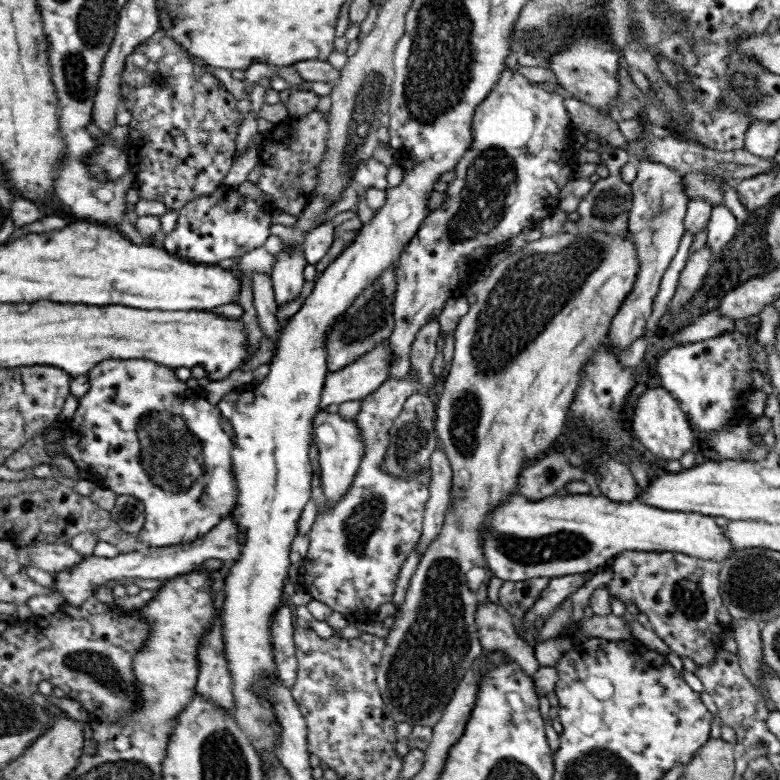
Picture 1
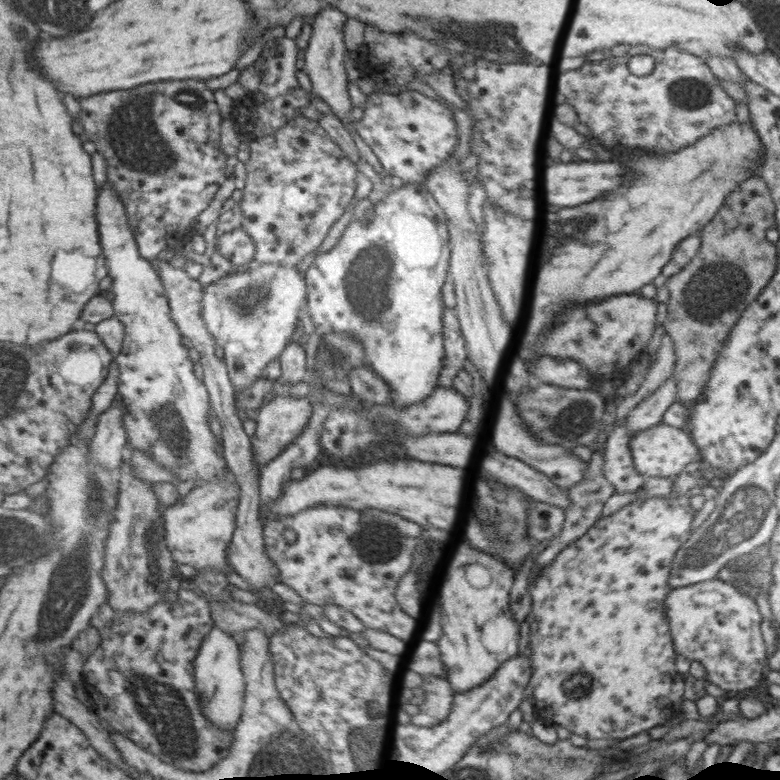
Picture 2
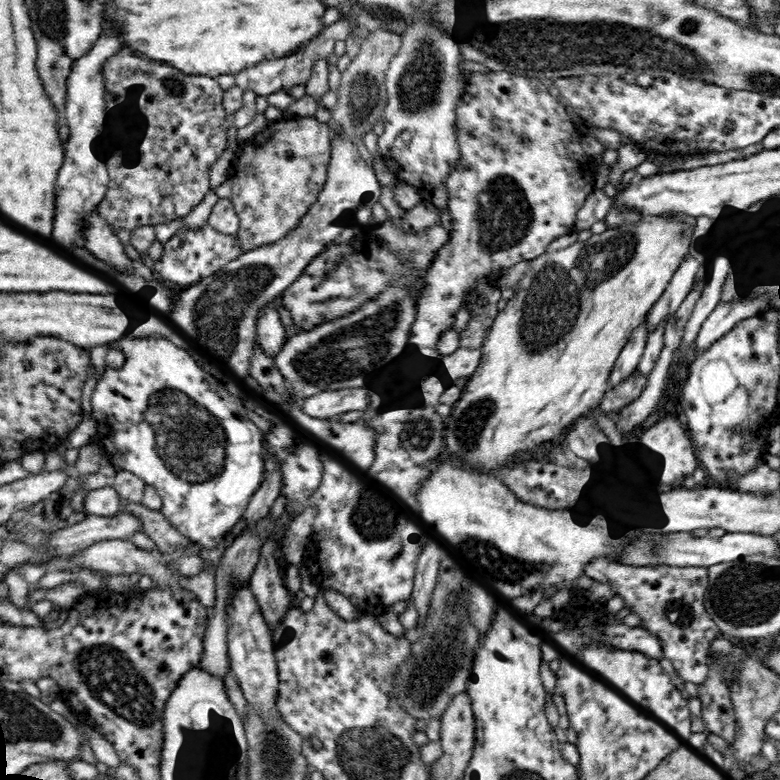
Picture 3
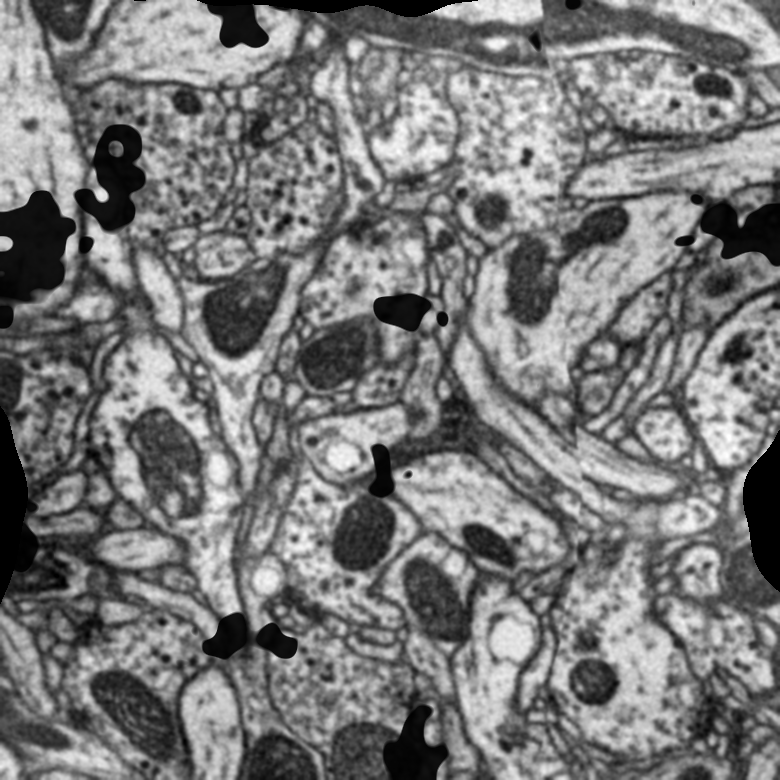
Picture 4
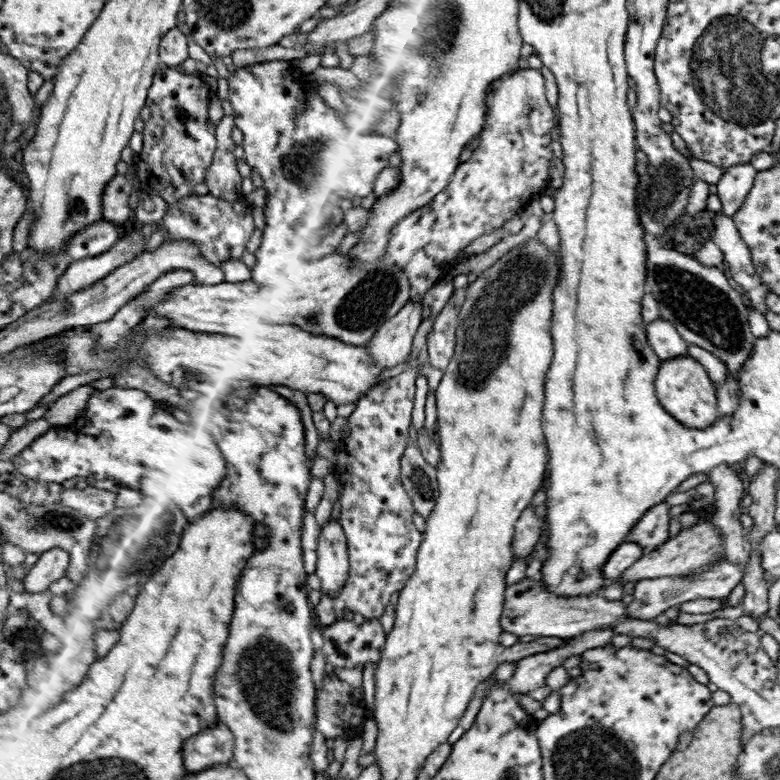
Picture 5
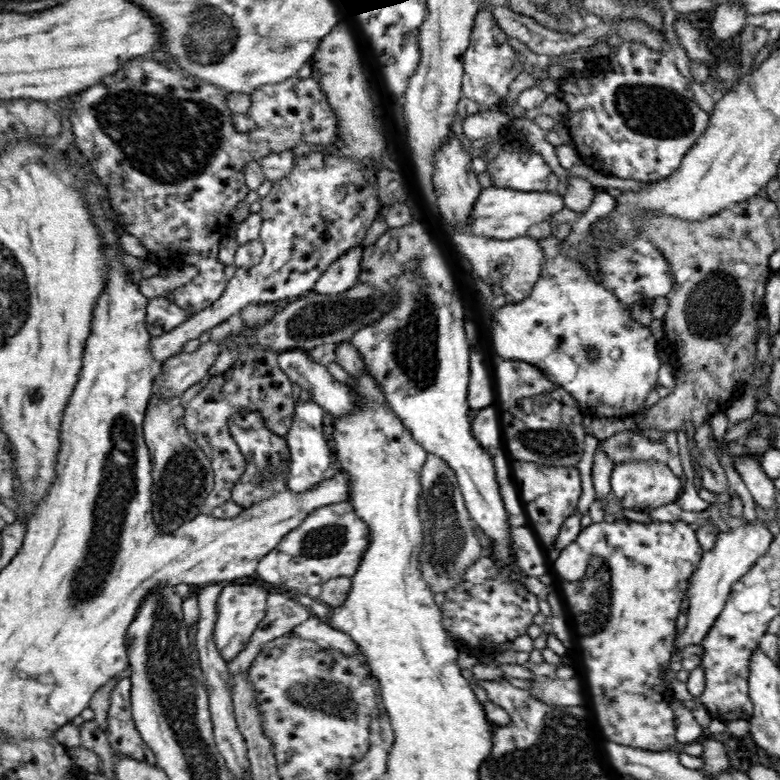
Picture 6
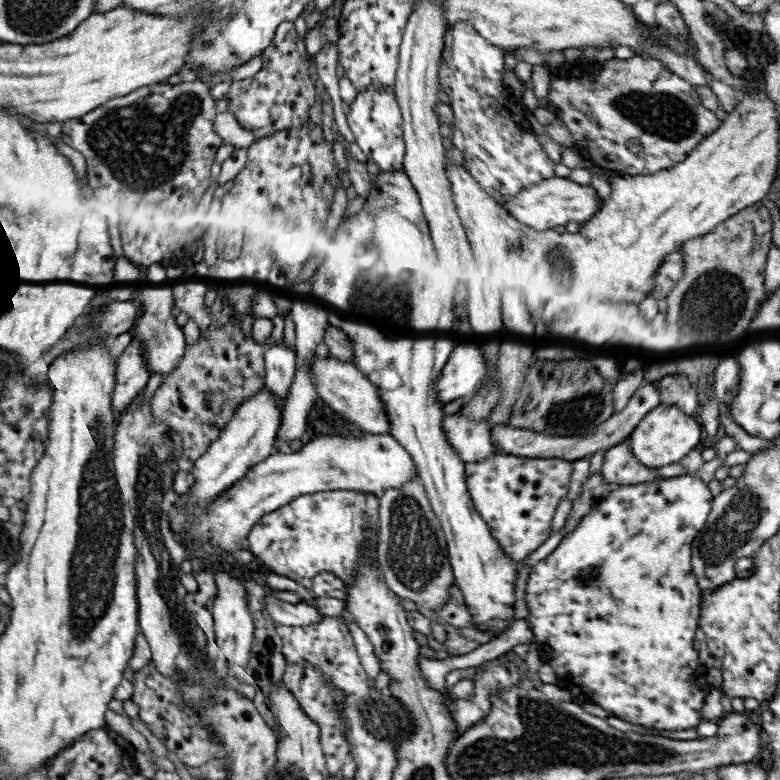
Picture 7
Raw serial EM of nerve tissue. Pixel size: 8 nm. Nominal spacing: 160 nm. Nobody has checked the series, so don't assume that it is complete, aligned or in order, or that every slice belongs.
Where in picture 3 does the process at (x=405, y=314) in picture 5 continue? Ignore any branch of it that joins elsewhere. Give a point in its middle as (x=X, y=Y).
(x=353, y=399)

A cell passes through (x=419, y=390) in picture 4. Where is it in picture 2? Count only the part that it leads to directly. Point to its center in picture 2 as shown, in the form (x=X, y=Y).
(x=454, y=346)

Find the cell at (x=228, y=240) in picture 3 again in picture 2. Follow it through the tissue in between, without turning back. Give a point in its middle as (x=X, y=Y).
(x=238, y=245)

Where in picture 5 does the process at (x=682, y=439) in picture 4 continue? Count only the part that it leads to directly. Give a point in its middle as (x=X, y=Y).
(x=685, y=388)

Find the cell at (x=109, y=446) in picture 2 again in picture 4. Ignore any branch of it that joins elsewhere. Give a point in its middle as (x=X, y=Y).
(x=68, y=491)

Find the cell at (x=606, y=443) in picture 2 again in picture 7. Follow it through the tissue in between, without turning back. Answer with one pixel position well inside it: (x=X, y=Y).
(x=619, y=467)

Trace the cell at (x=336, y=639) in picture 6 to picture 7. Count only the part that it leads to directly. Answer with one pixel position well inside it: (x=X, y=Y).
(x=287, y=614)

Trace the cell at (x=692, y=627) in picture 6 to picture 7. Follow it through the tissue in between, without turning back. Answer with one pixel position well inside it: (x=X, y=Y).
(x=742, y=518)

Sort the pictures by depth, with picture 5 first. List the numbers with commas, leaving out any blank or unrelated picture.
5, 1, 3, 4, 2, 7, 6

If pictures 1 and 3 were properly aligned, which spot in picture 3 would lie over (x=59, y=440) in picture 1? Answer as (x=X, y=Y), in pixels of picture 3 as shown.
(x=74, y=425)

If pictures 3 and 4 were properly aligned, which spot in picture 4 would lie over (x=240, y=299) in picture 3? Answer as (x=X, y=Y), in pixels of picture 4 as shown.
(x=264, y=291)

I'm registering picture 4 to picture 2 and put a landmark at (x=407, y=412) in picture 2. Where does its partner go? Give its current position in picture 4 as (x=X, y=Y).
(x=395, y=412)

